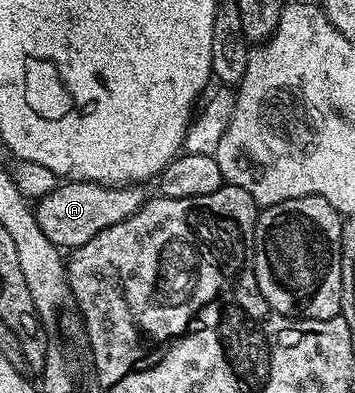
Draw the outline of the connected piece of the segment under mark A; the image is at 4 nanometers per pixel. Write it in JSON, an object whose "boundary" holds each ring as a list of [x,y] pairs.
{"boundary":[[[66,181],[59,183],[51,193],[37,198],[36,216],[40,231],[52,239],[52,243],[63,251],[80,248],[92,235],[100,235],[104,227],[128,219],[142,206],[143,186],[138,183],[129,185],[101,185],[92,181]]]}

